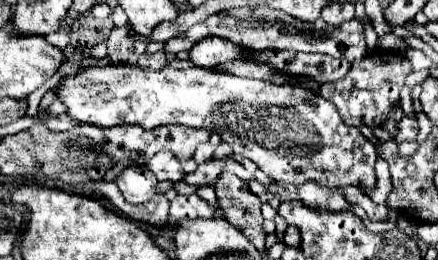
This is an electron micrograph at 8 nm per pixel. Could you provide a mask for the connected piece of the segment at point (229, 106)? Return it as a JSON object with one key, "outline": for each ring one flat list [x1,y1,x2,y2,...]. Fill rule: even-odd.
{"outline":[[175,59,163,69,143,69,137,65,111,65,83,71,77,77,67,77,55,87,57,97,67,105,67,113,79,123,97,127,141,125,155,129,159,125,187,125,219,133,223,141,235,147,235,153,249,157,263,173,277,183,317,181,321,187,343,189,345,185,363,183,367,189,375,185,375,147,361,135,357,127,347,127,335,105,321,95,293,85,275,85,271,81,243,79,225,71,195,67,189,59]]}

